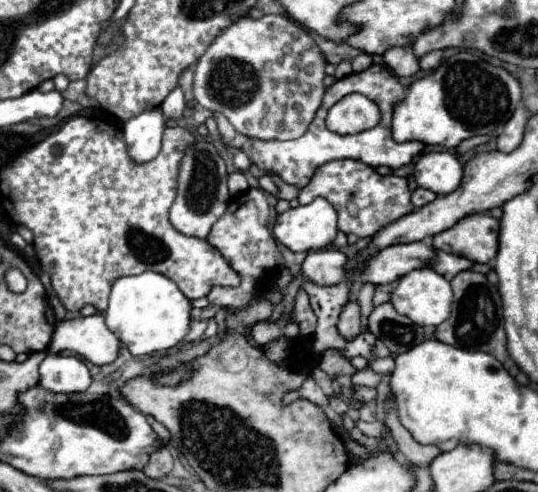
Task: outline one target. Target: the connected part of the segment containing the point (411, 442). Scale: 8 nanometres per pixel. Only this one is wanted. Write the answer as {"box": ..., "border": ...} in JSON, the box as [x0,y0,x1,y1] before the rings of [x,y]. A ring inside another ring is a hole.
{"box":[387,400,441,472],"border":[[[393,400],[387,402],[387,426],[391,428],[391,434],[393,434],[395,442],[397,442],[397,448],[403,454],[403,458],[407,462],[411,462],[413,466],[423,468],[423,470],[429,472],[429,464],[435,460],[435,456],[441,454],[441,450],[437,446],[423,446],[423,444],[419,444],[411,436],[411,432],[401,426]]]}

